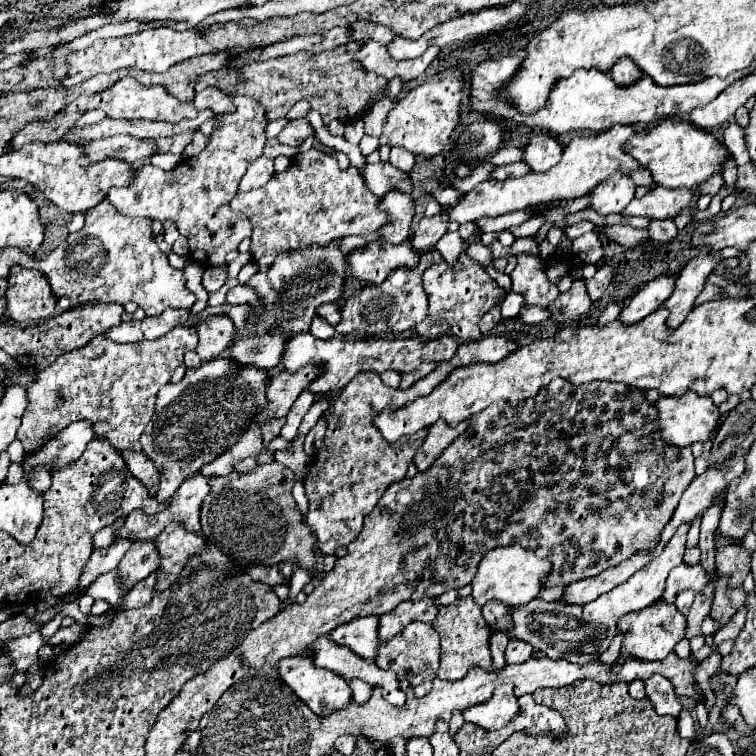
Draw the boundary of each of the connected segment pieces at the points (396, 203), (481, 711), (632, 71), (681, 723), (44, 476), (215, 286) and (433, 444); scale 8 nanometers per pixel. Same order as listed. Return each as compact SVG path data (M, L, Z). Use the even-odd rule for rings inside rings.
M390 191L380 199L380 209L390 215L388 223L382 227L384 235L380 241L402 243L410 237L410 223L414 217L414 201L410 193Z
M500 685L492 699L468 707L464 711L464 719L470 723L476 723L484 729L502 729L506 727L516 715L520 713L520 705L518 699L514 695L512 685Z
M620 59L616 61L616 65L612 67L612 79L618 83L618 85L634 85L644 73L640 73L640 69L636 69L634 61L628 61L628 59Z
M686 709L680 711L680 715L676 717L676 721L678 721L678 733L680 733L682 739L694 739L696 737L694 719L692 719L692 715Z
M39 465L28 475L27 480L34 490L45 493L51 485L50 472L47 472L46 467Z
M222 265L220 269L206 267L204 277L202 277L202 285L204 285L204 289L208 293L214 293L214 291L218 291L226 283L226 277L228 277L228 267L226 265Z
M438 421L436 425L432 425L428 429L428 435L424 439L424 445L416 451L414 455L414 465L418 471L426 471L434 459L438 459L438 455L458 437L462 435L462 431L468 427L468 421L460 423L456 429L450 429L444 421Z

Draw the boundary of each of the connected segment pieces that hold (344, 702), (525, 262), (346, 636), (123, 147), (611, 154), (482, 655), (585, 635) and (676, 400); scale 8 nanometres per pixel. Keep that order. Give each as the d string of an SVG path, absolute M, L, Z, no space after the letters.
M294 655L288 659L282 659L278 663L278 673L282 677L282 681L320 717L328 717L330 713L334 713L336 709L346 709L352 703L352 691L350 685L342 679L336 677L336 673L330 673L328 669L318 669L314 667L312 655Z
M518 253L518 265L510 277L512 277L512 289L524 295L526 305L538 305L546 309L560 293L558 287L550 283L548 277L544 275L540 259L528 253Z
M356 617L344 625L338 625L330 639L338 645L352 649L358 657L376 659L378 651L378 617Z
M114 135L114 137L88 141L82 143L82 147L88 149L88 157L92 161L100 161L102 157L116 157L136 165L144 165L144 161L150 161L158 153L154 141L140 141L128 135Z
M614 125L614 127L610 127L602 133L596 133L596 135L574 137L564 147L560 163L554 165L552 169L548 169L544 173L530 171L528 175L518 177L518 179L482 181L470 193L466 193L460 203L446 209L446 213L448 213L450 221L466 223L466 221L476 221L484 215L496 217L496 215L520 211L520 209L526 209L530 205L538 205L538 203L544 203L544 201L572 201L572 199L578 199L578 197L586 195L590 189L594 189L598 183L602 183L606 177L610 177L612 173L622 171L624 175L628 175L632 169L640 167L640 163L634 161L632 157L628 157L628 153L624 151L624 143L632 135L634 135L632 125Z
M458 597L452 605L446 605L438 611L436 619L432 621L432 627L440 635L440 669L438 679L460 679L468 669L480 667L488 671L496 671L492 667L492 655L490 655L490 627L484 621L480 607L472 601L472 597Z
M680 525L680 529L674 533L674 537L668 541L668 545L662 549L660 557L656 561L650 561L644 569L636 571L628 581L614 587L612 591L600 595L596 601L582 605L564 605L564 603L548 603L542 599L534 599L524 607L512 607L512 619L514 629L506 635L510 639L524 639L534 649L538 649L542 655L552 659L568 659L570 663L586 665L592 661L598 661L598 657L608 649L610 641L618 633L618 619L632 611L642 611L644 607L652 605L656 599L664 593L664 583L668 579L670 569L682 563L682 555L686 549L686 537L688 537L690 525Z
M688 391L684 397L662 397L660 401L656 401L656 409L660 411L660 435L664 437L664 441L676 447L686 447L696 441L708 441L718 429L720 411L712 403L712 399L704 395Z

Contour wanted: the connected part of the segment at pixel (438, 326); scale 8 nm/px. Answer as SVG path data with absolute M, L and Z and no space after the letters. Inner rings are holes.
M466 253L460 255L454 267L448 265L446 261L432 265L430 269L424 271L422 279L424 279L424 291L428 293L430 309L428 317L416 325L416 333L424 339L436 339L442 335L458 337L462 341L480 339L482 337L478 329L480 319L484 317L484 313L494 309L504 295L504 289L494 279L490 279L490 275Z

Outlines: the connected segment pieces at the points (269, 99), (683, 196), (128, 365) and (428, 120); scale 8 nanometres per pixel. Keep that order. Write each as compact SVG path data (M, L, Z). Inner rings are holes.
M352 41L352 43L340 45L340 47L322 51L322 53L300 51L296 55L248 63L238 69L210 71L210 73L198 75L194 79L188 79L188 81L176 85L174 93L180 101L186 101L186 99L194 97L196 93L200 93L204 87L216 85L222 93L232 95L232 97L234 95L252 95L260 101L260 105L264 107L266 117L270 121L284 117L290 111L290 107L300 99L306 99L312 105L312 109L322 115L326 125L332 119L354 119L364 111L366 103L374 95L386 93L386 87L388 87L388 79L378 77L376 73L368 73L356 61L354 53L362 45L364 45L362 41ZM304 55L310 55L310 57L306 59Z
M654 187L642 199L632 199L630 205L620 213L624 217L642 215L652 219L674 219L682 209L696 207L696 193L690 189L664 189Z
M174 327L160 339L120 345L106 337L94 337L86 347L60 355L50 367L38 373L38 379L28 387L28 409L18 429L18 439L26 453L44 445L50 437L76 421L90 421L94 439L106 439L118 453L140 453L140 435L156 411L156 393L164 387L184 353L196 349L196 327Z
M458 65L426 79L422 85L408 91L388 113L388 121L380 135L380 143L390 143L392 147L398 145L404 147L406 151L412 151L412 155L424 157L434 157L442 153L454 129L460 123L462 91L464 91L464 71L458 69Z

